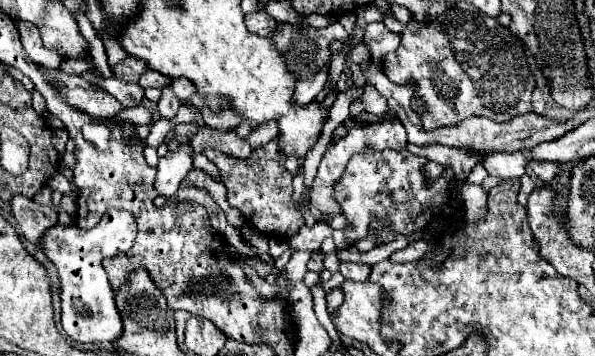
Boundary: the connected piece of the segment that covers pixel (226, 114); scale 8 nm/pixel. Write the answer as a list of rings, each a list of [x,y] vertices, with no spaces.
[[[195,94],[195,96],[187,99],[186,103],[198,107],[208,126],[217,128],[218,130],[227,130],[233,129],[241,123],[242,118],[229,108],[228,104],[230,100],[228,98],[222,97],[222,108],[219,114],[212,114],[207,105],[201,103],[201,99],[202,98]]]

